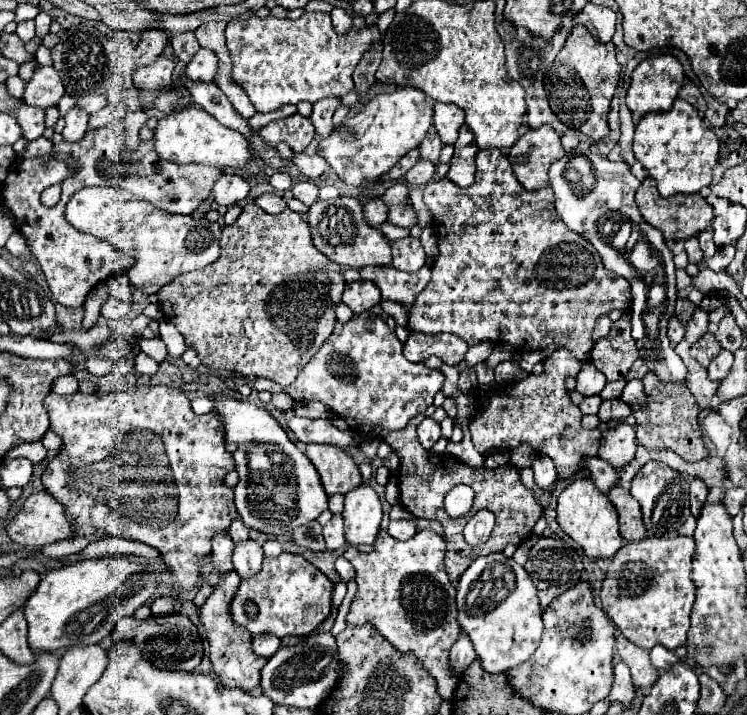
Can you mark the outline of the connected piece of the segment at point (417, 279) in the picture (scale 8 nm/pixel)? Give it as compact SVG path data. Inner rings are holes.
M392 265L382 267L382 269L366 267L366 269L362 269L360 275L362 275L362 279L368 279L368 281L376 283L378 289L382 291L384 299L398 301L408 309L414 305L418 289L424 289L430 281L428 269L424 269L424 267L418 273L412 273L412 275L404 273L404 271L398 271Z

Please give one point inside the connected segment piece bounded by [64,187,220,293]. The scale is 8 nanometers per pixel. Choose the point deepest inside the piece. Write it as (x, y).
(163, 245)

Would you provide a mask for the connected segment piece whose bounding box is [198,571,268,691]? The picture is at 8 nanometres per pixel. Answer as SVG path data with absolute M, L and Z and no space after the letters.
M232 571L230 575L222 577L222 585L218 589L212 589L212 595L208 601L198 609L200 621L206 627L208 643L210 643L210 661L214 667L214 673L220 677L222 685L238 687L242 691L252 691L254 687L260 685L260 671L266 665L266 657L258 657L252 651L252 635L248 629L236 625L230 615L230 603L240 587L240 577Z

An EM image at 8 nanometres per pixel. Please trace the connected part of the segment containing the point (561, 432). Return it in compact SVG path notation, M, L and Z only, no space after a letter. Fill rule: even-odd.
M558 349L544 359L544 371L540 375L528 375L516 383L496 385L490 391L490 399L480 403L476 415L470 419L470 435L478 453L488 455L504 449L516 449L522 443L530 445L538 455L546 455L554 461L558 477L566 479L586 467L586 459L598 453L602 431L582 429L582 413L572 405L566 379L576 377L584 361L578 359L568 349Z

